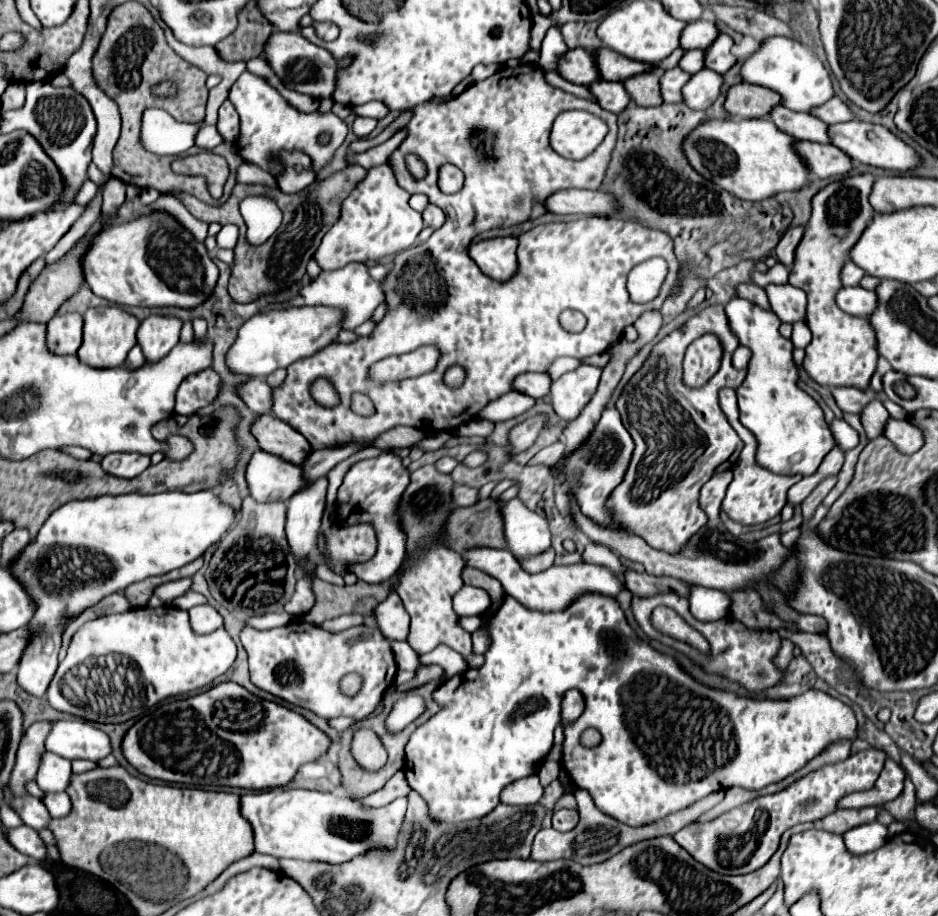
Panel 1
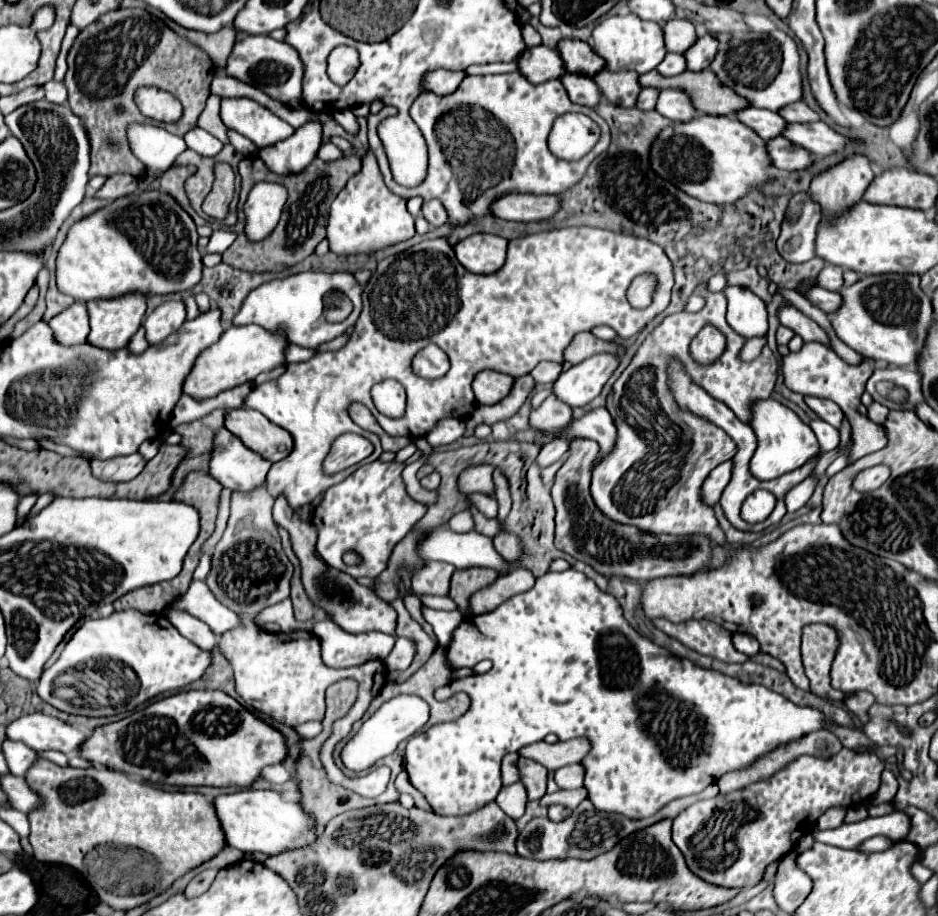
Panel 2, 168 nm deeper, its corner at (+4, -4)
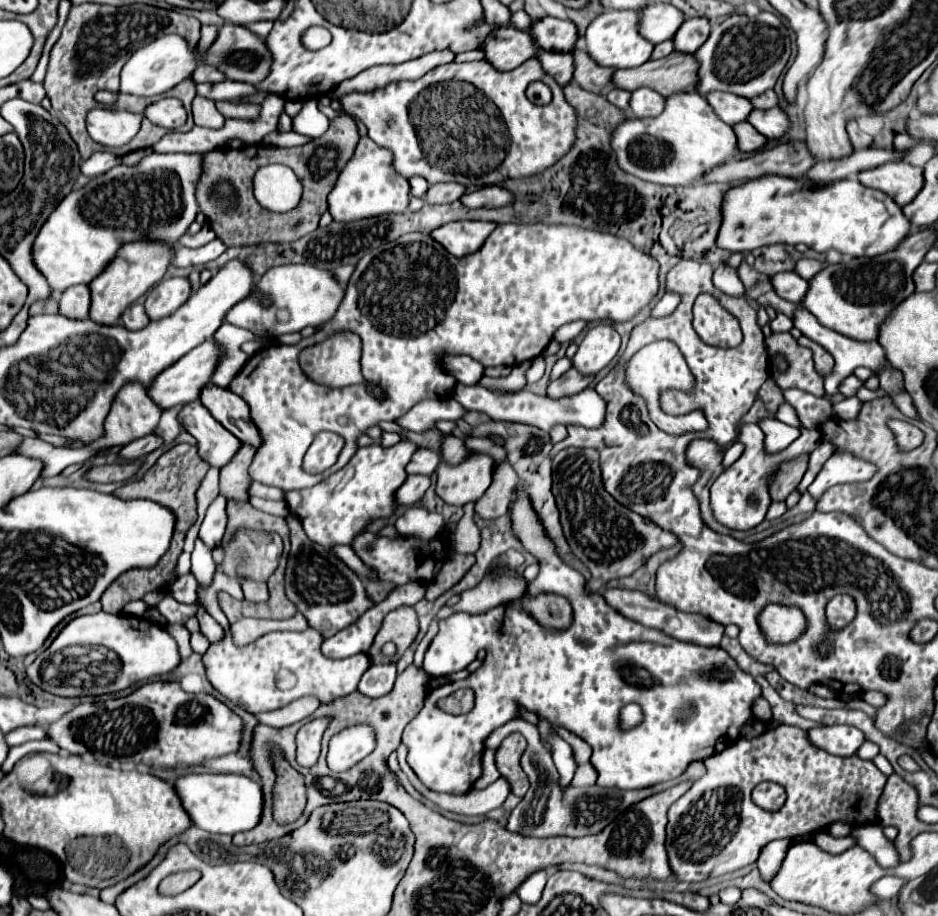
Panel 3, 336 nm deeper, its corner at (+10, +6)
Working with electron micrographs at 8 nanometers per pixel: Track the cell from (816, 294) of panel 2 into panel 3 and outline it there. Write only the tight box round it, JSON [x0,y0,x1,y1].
[770,272,806,304]

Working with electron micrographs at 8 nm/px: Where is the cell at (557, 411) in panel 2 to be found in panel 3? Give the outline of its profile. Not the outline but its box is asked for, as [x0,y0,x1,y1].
[548,368,594,398]

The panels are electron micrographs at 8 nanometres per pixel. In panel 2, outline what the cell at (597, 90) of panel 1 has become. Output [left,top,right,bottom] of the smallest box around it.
[562,74,602,108]

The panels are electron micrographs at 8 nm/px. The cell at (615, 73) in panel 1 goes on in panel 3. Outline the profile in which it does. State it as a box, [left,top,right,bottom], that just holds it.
[530,16,578,50]

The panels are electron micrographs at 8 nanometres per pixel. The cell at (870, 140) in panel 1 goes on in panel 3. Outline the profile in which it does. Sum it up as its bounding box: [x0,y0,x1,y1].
[748,108,788,140]

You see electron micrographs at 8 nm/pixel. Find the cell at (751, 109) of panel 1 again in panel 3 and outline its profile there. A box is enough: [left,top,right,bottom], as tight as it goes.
[612,52,698,96]

